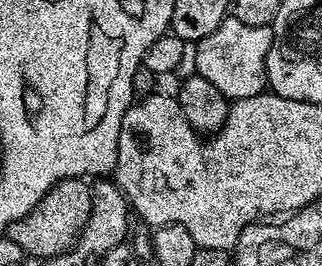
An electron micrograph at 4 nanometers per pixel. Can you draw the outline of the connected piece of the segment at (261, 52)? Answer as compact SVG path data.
M228 17L208 37L198 40L194 55L197 74L203 75L230 101L263 94L266 82L266 58L274 44L270 27L244 25L244 21Z

